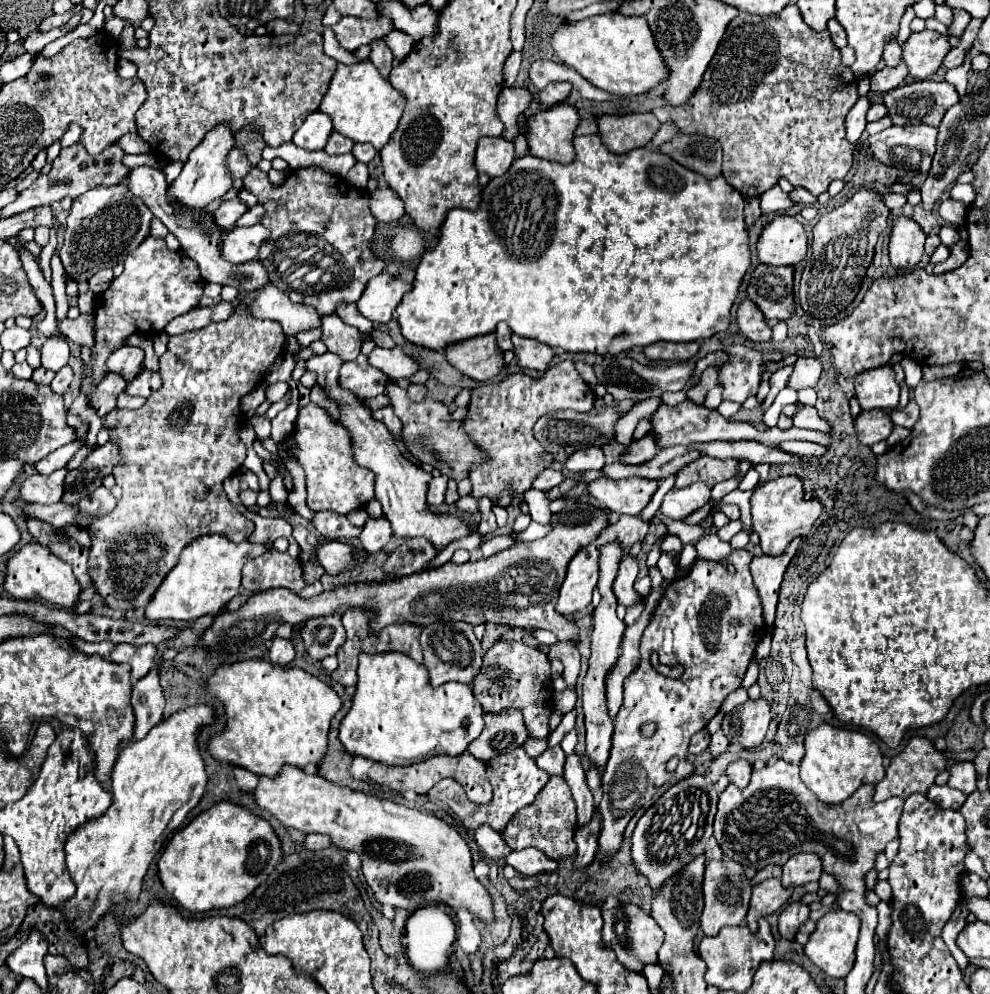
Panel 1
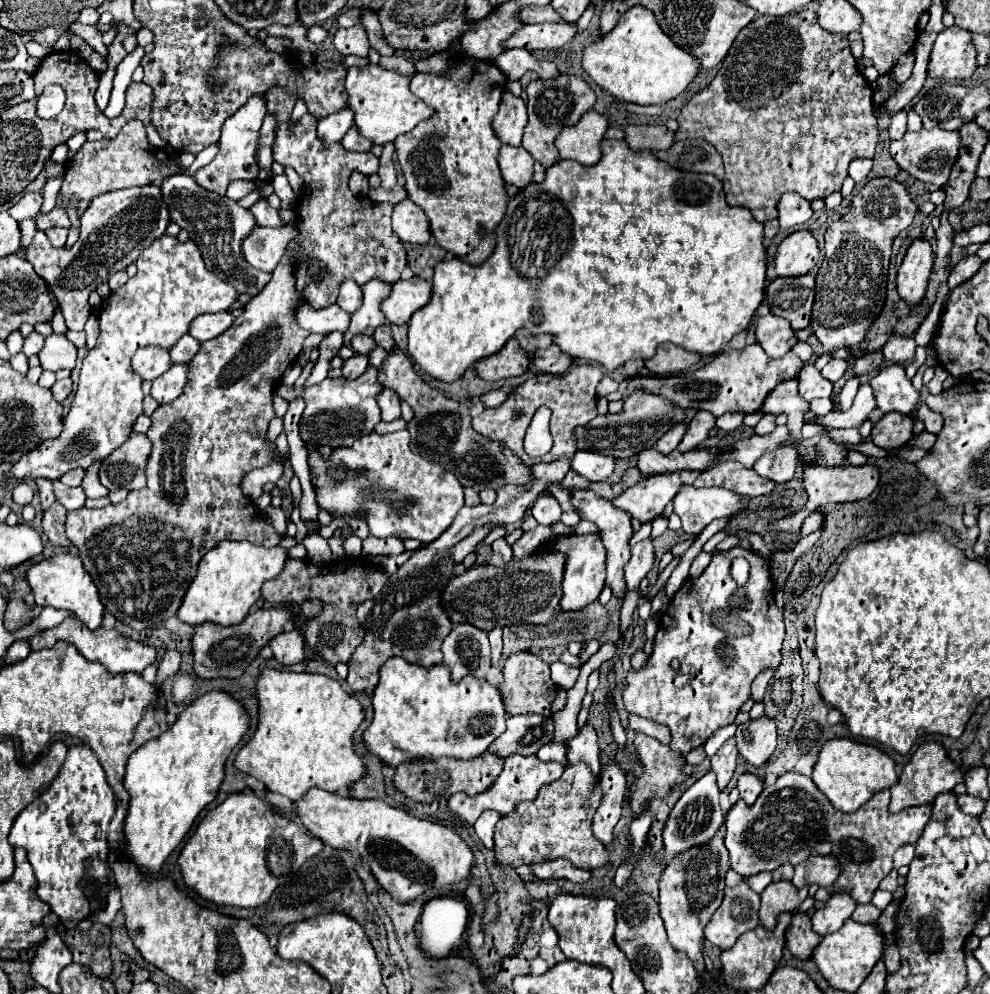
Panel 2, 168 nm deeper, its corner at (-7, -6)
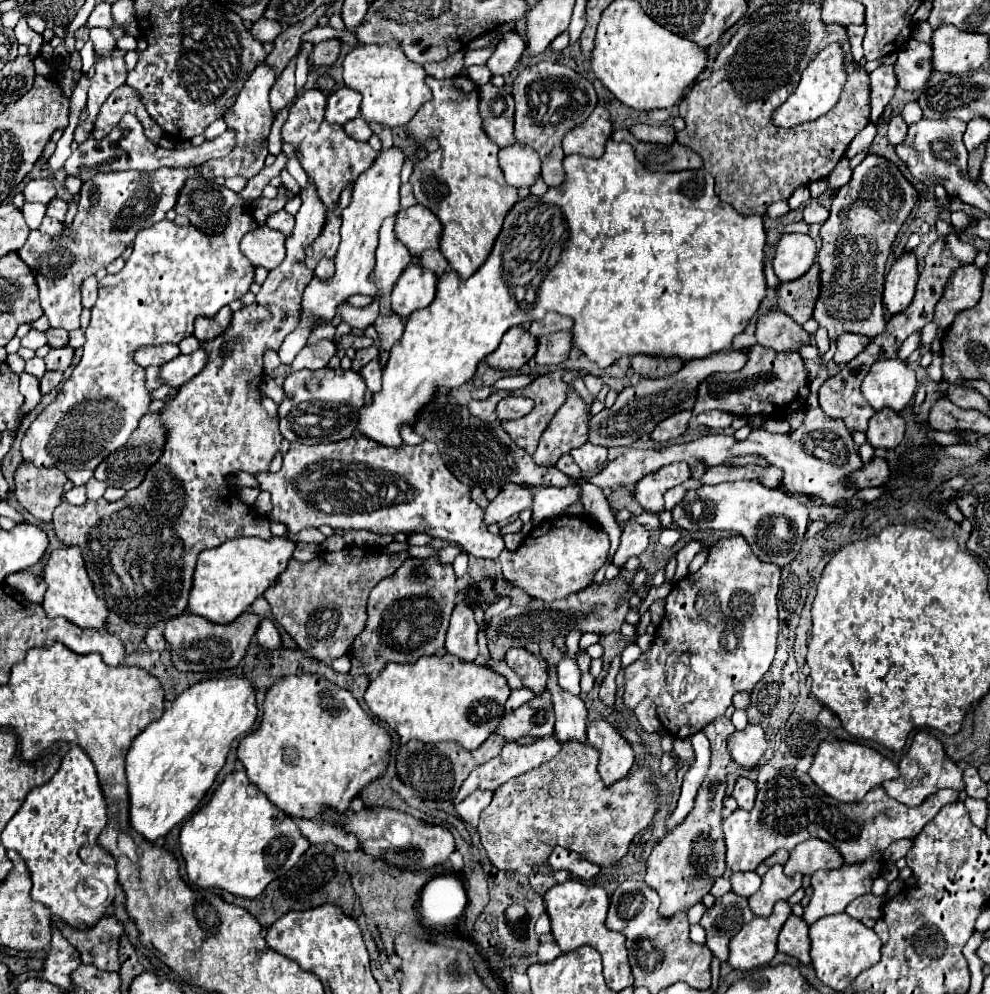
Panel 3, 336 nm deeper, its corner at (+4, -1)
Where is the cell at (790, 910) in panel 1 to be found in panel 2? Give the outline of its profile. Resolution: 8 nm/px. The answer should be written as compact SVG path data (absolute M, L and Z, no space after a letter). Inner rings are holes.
M796 911L792 915L792 923L786 929L786 945L790 949L790 953L798 959L810 959L814 947L822 941L820 935L816 935L812 931L810 925L810 917L806 913Z

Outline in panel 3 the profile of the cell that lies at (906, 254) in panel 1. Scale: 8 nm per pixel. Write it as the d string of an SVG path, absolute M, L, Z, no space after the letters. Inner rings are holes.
M905 252L889 270L885 276L885 290L883 290L883 306L887 310L887 316L895 316L901 310L905 310L913 296L915 286L919 280L919 268L917 258L913 252Z

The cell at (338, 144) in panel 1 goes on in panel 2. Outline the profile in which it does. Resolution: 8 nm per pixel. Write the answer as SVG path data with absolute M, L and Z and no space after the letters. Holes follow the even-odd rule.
M352 127L346 135L344 135L344 139L342 139L342 147L346 149L346 151L370 151L370 143L356 131L356 127Z

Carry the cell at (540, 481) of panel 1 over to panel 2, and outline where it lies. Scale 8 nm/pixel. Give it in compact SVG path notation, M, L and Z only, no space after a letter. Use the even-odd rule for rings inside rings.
M568 471L566 473L566 477L562 479L562 483L560 483L562 487L566 487L566 489L570 489L570 487L578 487L578 489L588 489L588 485L590 485L590 481L588 479L584 479L582 475L576 475L574 471Z

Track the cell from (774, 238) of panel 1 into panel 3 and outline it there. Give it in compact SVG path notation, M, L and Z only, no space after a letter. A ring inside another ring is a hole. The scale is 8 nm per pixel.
M783 234L773 258L773 270L781 282L801 278L813 264L819 248L807 234Z

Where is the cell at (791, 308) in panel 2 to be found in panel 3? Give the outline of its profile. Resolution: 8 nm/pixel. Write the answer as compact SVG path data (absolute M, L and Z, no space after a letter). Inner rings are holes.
M813 264L801 280L787 282L777 290L779 310L787 312L797 324L805 324L813 316L821 288L819 276L821 276L821 268L819 264Z

